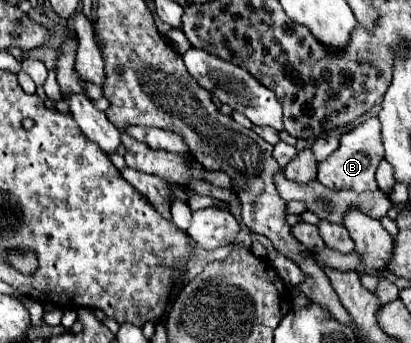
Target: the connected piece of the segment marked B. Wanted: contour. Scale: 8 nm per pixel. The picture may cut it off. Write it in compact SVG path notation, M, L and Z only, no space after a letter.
M377 117L365 119L361 125L353 127L341 137L341 145L335 155L329 155L319 163L317 179L331 189L351 189L351 191L375 191L375 169L385 157L385 147L381 141L381 123Z

